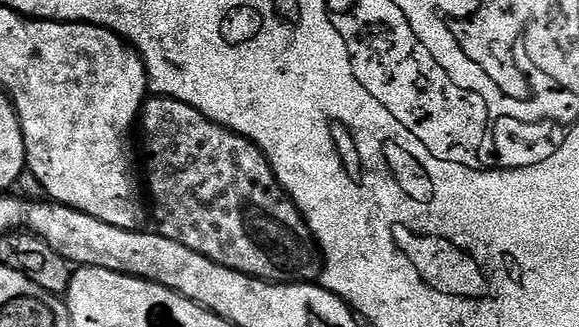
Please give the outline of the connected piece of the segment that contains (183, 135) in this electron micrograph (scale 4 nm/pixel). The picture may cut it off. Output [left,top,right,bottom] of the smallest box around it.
[140,96,324,283]

